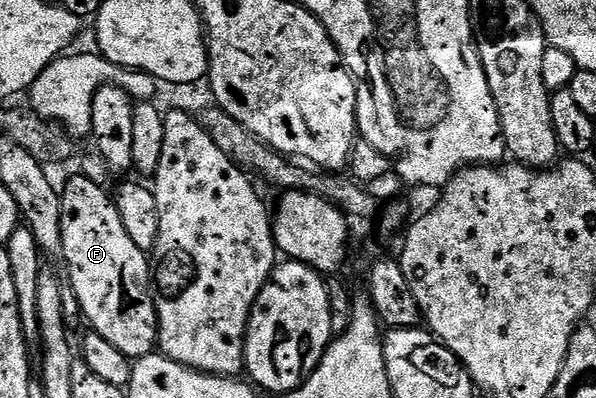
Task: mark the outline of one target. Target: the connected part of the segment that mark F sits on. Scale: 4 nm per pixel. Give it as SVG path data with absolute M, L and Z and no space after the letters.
M72 177L65 183L64 189L60 193L60 207L62 209L62 251L64 252L63 264L68 265L68 273L66 280L74 287L74 295L78 295L78 303L84 312L84 321L89 325L91 332L96 333L102 339L114 343L114 347L118 347L118 351L122 351L122 355L126 355L129 359L145 357L147 353L153 352L157 348L158 338L160 335L160 324L158 323L158 315L156 314L156 299L154 296L154 277L150 272L150 257L138 247L138 243L134 243L134 239L130 239L130 235L126 231L126 227L122 223L122 219L118 215L118 207L114 200L113 194L108 193L96 181L91 181L88 177Z

